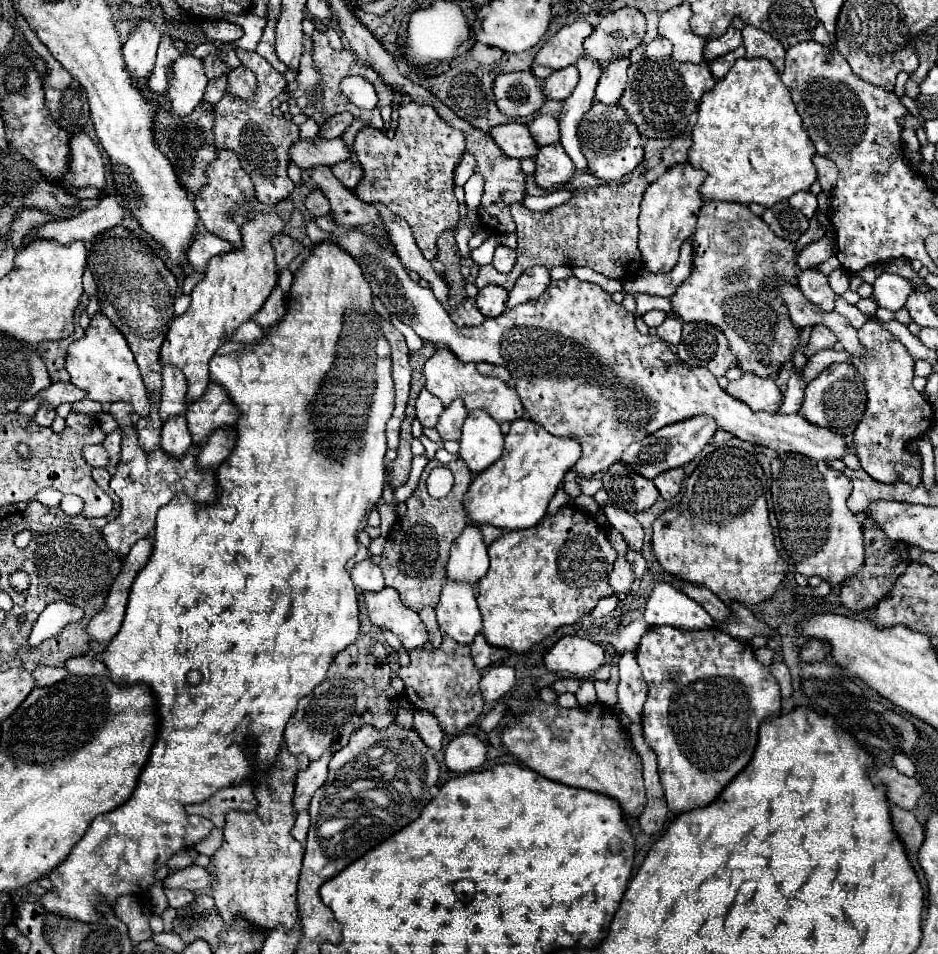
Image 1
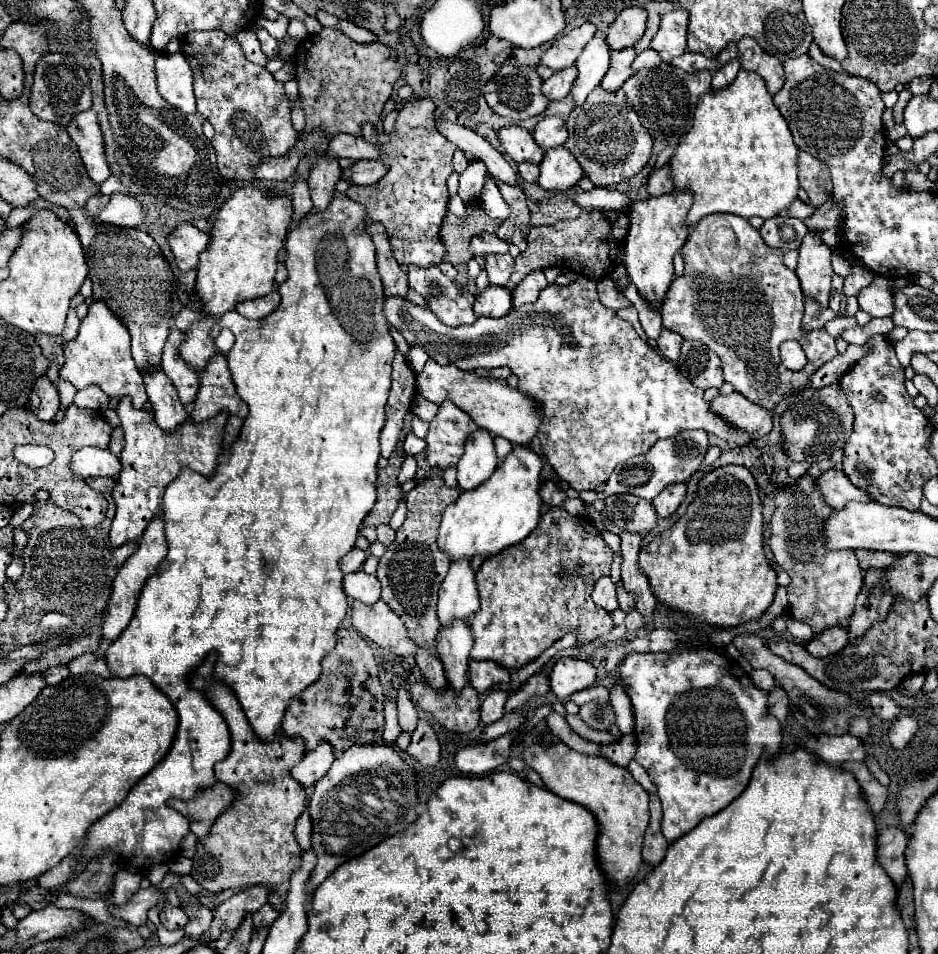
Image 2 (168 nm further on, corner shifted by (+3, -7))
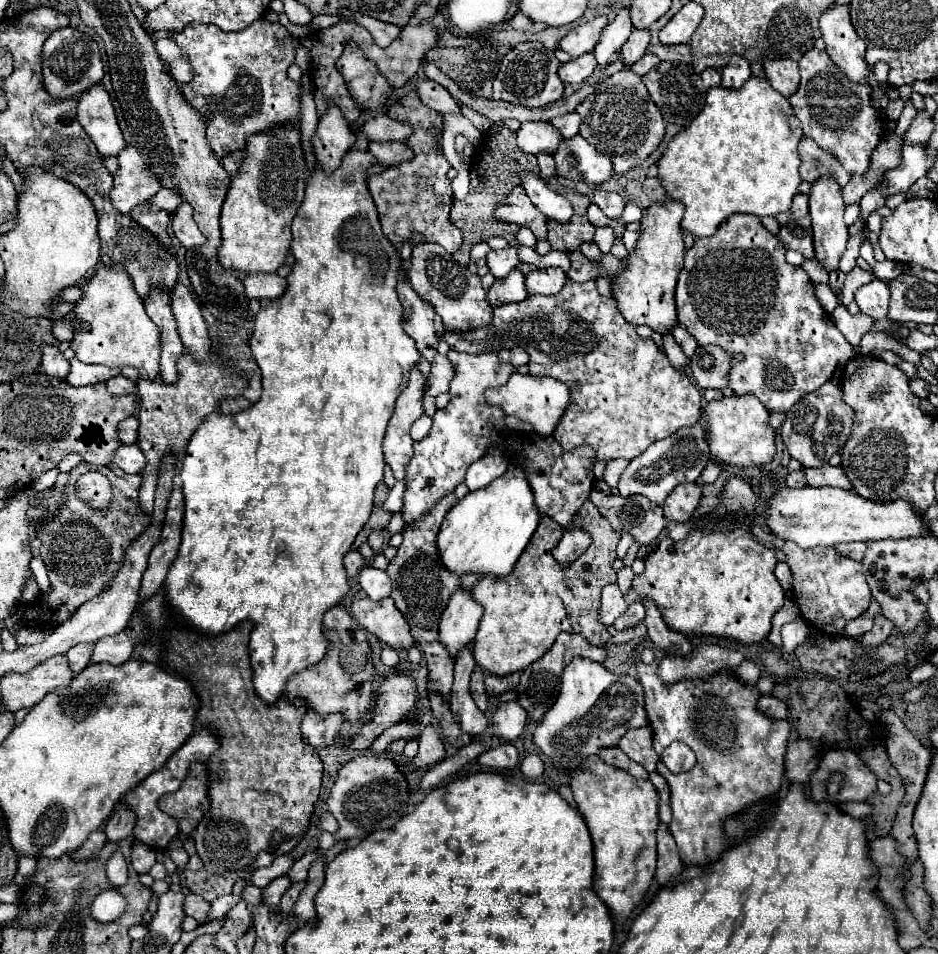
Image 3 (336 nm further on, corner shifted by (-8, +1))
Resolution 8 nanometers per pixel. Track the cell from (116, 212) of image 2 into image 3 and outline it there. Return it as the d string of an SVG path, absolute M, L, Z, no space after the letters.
M165 187L159 189L151 199L145 201L147 207L151 207L151 209L163 209L163 211L169 211L169 213L173 213L181 203L183 203L181 197L177 197L177 193L169 191Z

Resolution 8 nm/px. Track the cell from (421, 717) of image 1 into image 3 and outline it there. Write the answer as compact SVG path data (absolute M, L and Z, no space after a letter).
M427 725L419 737L419 753L415 755L413 763L419 769L427 769L439 763L445 757L445 745L435 729L435 725Z

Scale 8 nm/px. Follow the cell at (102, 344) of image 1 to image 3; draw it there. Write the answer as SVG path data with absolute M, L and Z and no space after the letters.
M99 263L95 275L83 285L83 299L77 303L75 313L79 315L81 327L75 331L69 349L73 349L81 363L105 365L111 369L145 369L151 381L159 375L159 333L125 271Z

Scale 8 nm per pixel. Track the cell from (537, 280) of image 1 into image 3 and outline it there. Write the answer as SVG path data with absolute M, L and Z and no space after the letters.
M547 267L547 269L537 269L531 271L525 279L525 289L529 295L539 293L539 295L555 295L561 291L565 285L567 275L559 267Z

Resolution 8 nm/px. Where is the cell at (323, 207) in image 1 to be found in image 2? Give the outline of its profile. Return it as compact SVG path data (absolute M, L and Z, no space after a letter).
M318 157L310 169L308 185L310 197L314 203L314 211L324 211L334 195L334 185L340 179L340 165L338 161L326 161L326 157Z

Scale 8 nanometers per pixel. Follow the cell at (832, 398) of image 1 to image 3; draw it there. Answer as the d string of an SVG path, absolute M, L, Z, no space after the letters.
M829 379L821 389L807 393L787 411L787 419L781 427L781 437L793 459L797 459L803 467L817 467L827 463L833 453L843 449L845 441L851 435L853 421L855 409L843 401L839 379Z

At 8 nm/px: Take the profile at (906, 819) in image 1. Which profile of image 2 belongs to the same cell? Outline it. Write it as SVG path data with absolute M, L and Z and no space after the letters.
M886 827L876 839L878 863L894 881L896 889L900 889L906 879L906 863L904 863L906 845L908 845L908 835L900 827Z

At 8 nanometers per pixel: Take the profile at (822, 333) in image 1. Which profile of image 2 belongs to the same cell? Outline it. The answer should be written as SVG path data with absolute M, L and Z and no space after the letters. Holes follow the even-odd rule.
M710 215L704 217L694 229L692 235L688 235L682 257L684 257L684 275L680 281L672 281L666 299L660 307L662 323L666 329L676 331L682 335L682 339L688 341L702 341L710 351L714 351L722 359L724 379L746 399L758 403L760 407L772 411L780 401L784 401L790 393L802 391L810 387L810 377L816 373L826 361L834 359L838 355L836 351L836 339L826 333L826 329L814 329L804 331L802 329L802 315L804 315L804 303L802 303L802 289L798 275L782 263L782 251L768 247L760 233L742 217L738 215ZM786 339L794 339L802 345L808 363L802 371L788 371L780 363L778 345Z

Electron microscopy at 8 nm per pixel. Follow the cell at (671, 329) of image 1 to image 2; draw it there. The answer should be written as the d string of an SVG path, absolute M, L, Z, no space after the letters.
M662 329L658 337L658 351L662 353L662 357L666 357L668 361L678 361L680 345L682 345L682 337L678 333Z

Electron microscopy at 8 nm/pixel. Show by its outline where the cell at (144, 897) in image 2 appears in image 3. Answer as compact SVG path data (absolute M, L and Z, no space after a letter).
M109 889L109 891L103 891L95 897L95 901L91 903L89 907L89 915L95 919L95 921L101 921L101 923L111 923L115 919L119 919L127 909L127 901L125 897L115 891L115 889Z

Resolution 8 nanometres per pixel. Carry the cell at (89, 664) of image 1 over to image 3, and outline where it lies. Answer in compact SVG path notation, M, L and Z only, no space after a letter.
M119 633L113 637L103 637L93 647L91 663L107 661L111 665L121 665L121 663L131 659L133 647L135 647L135 641L125 633Z

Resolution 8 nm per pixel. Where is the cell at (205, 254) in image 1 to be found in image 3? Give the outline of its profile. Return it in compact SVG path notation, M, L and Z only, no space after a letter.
M183 203L177 211L175 211L175 217L173 217L173 231L177 235L177 239L181 241L181 245L185 249L191 249L191 247L197 247L197 245L205 245L207 239L205 235L199 231L197 223L193 221L193 209L189 203Z

